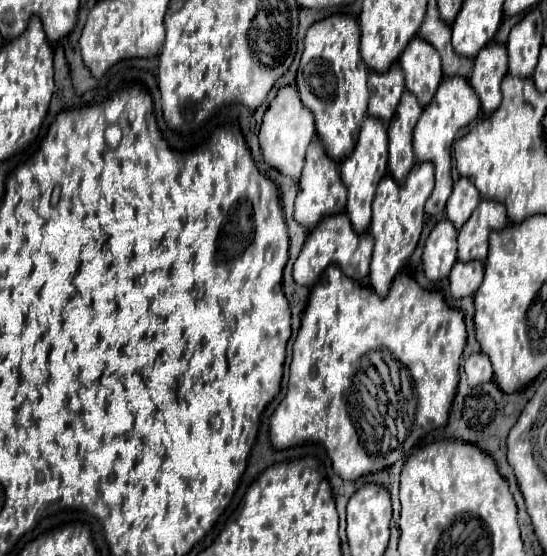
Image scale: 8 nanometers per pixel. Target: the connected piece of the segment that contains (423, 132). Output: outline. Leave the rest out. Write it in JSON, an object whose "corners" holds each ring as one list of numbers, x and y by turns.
{"corners":[[459,76,445,78,431,100,431,104,423,110,419,124,415,126,415,156,421,162,431,162,435,166,435,190,425,202,425,212,429,216,443,216,445,204,451,196,453,180,451,180,451,148,455,136,461,128,469,126,479,114,479,98,475,96,471,84]]}

